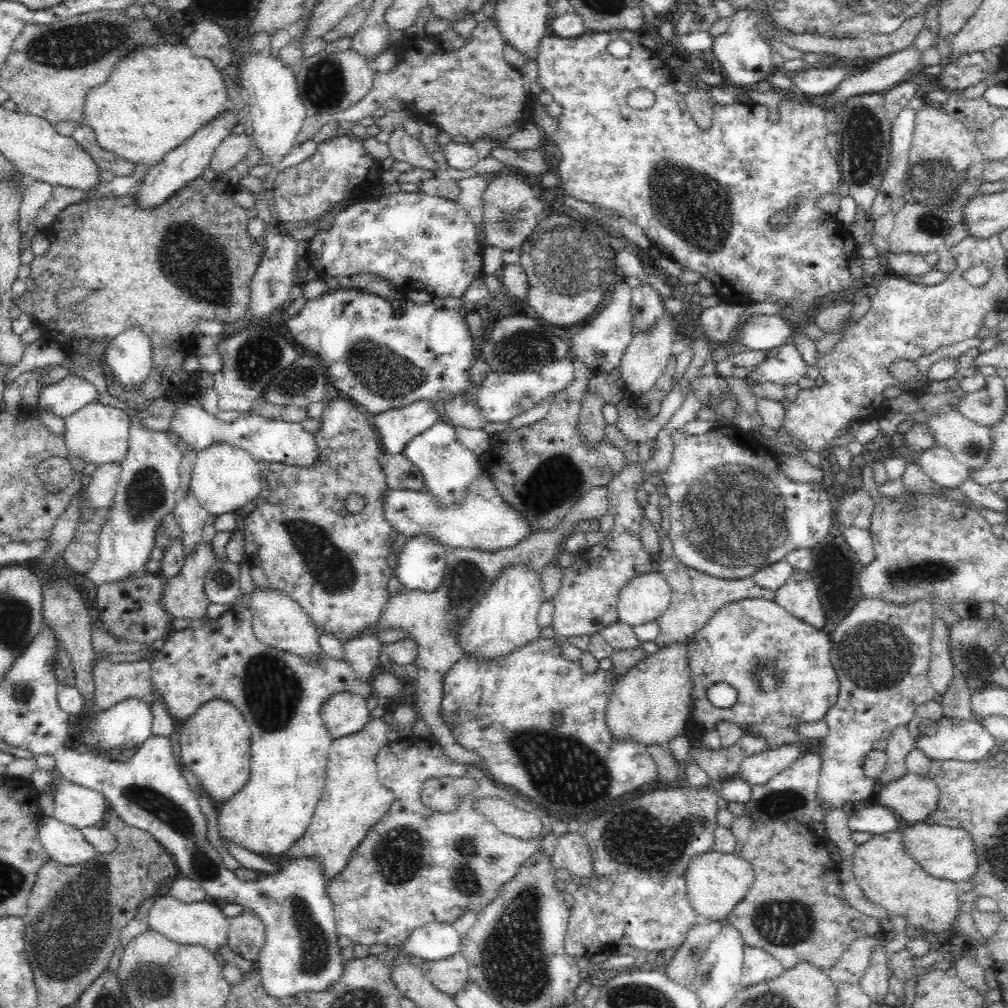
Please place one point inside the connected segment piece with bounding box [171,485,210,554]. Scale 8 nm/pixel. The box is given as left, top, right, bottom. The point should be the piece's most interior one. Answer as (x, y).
(190, 515)

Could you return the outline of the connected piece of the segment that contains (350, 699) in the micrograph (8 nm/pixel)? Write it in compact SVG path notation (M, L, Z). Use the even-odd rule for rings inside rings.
M349 688L330 694L320 706L320 716L331 738L354 734L354 732L362 730L362 726L371 718L364 696L360 696L357 693L354 694L353 690L349 690Z

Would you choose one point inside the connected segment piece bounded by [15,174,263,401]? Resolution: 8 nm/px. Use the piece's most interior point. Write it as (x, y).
(162, 269)

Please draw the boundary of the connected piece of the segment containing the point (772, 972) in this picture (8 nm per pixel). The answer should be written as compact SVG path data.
M744 944L742 946L742 954L742 986L750 986L750 984L757 984L762 982L762 980L776 978L785 970L783 965L763 948Z

